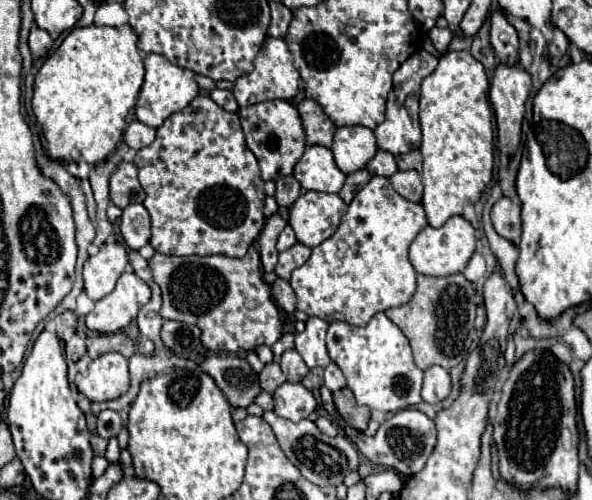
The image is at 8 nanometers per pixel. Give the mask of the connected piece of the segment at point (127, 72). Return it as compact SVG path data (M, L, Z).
M131 25L123 27L77 27L73 29L59 49L43 63L35 77L35 95L33 95L33 113L43 127L43 135L47 139L45 151L53 159L63 161L85 161L89 165L97 165L107 159L107 155L115 149L115 143L123 137L127 127L127 119L135 119L135 101L139 89L143 85L143 59L137 49L137 35Z

